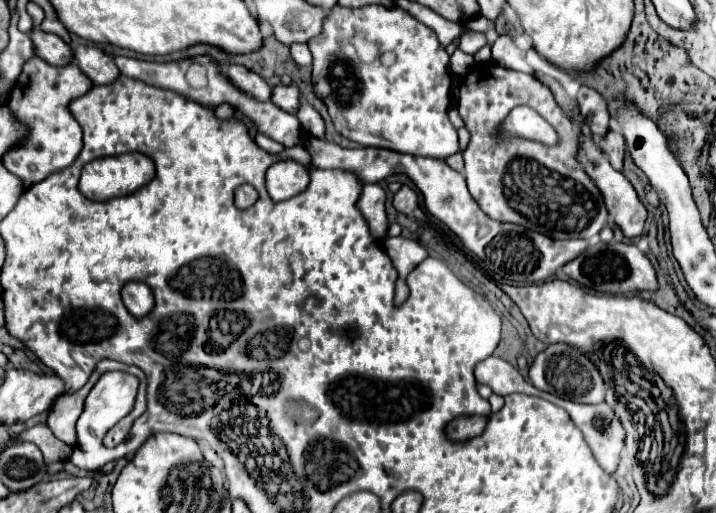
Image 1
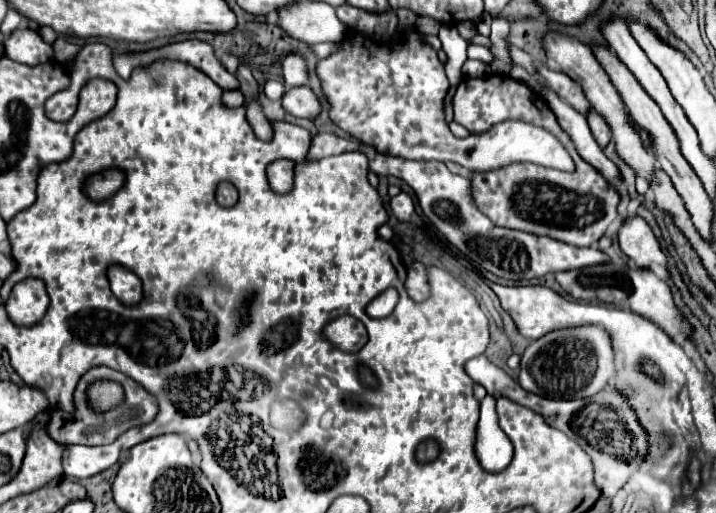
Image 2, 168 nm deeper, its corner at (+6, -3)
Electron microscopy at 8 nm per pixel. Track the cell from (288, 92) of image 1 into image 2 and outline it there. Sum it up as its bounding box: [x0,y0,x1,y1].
[282,85,320,119]

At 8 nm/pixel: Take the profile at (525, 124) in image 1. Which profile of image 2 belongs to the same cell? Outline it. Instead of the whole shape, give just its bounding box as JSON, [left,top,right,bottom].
[316,25,574,171]

